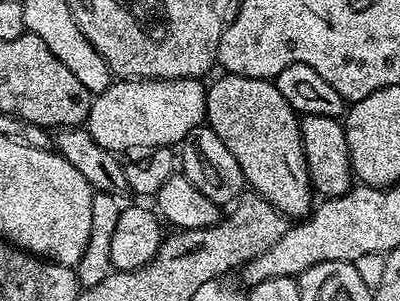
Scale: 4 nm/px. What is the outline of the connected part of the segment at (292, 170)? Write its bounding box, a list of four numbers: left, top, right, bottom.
[206,73,313,219]

